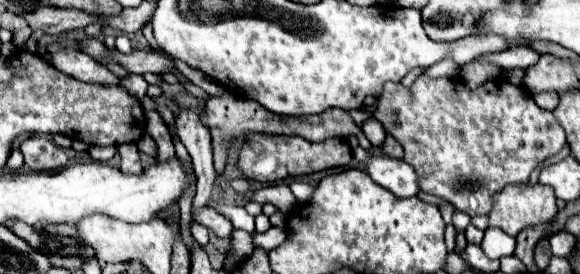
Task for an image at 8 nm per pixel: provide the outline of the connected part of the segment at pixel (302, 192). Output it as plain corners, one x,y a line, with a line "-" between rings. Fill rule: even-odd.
294,181
294,183
290,183
290,191
294,193
294,197
298,199
298,203
306,203
310,197
312,197
312,187
310,185
306,185
306,183
298,183
298,181

